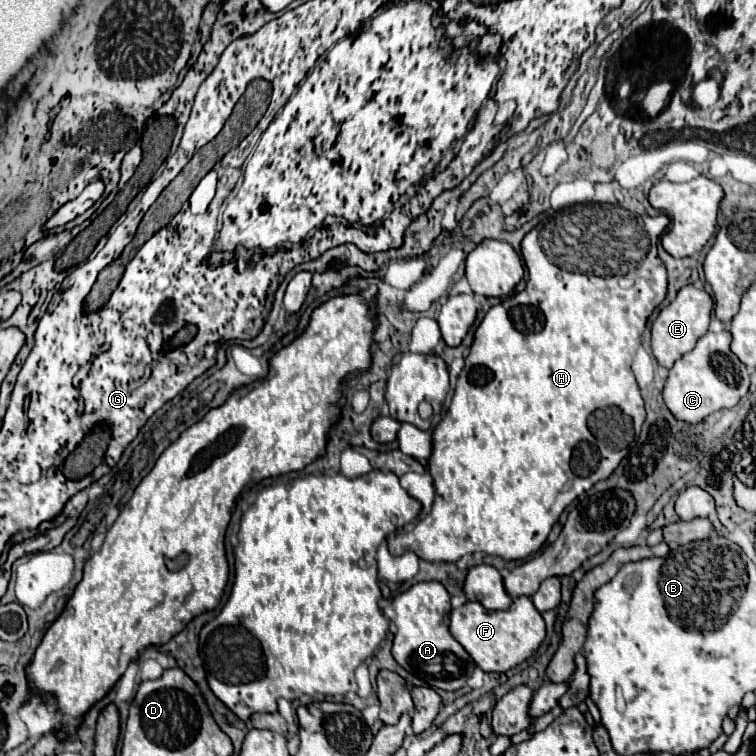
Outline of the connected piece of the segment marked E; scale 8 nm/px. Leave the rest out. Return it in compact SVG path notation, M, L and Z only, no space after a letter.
M688 285L678 291L676 299L670 305L666 305L652 323L652 351L658 365L670 369L684 353L694 349L696 341L708 331L712 309L714 309L714 301L704 289Z

